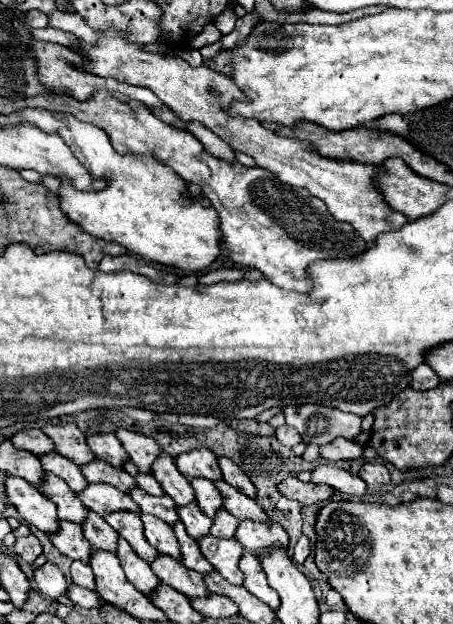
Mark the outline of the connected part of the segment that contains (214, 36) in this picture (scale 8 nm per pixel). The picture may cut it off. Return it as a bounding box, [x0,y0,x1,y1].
[191,22,221,50]

